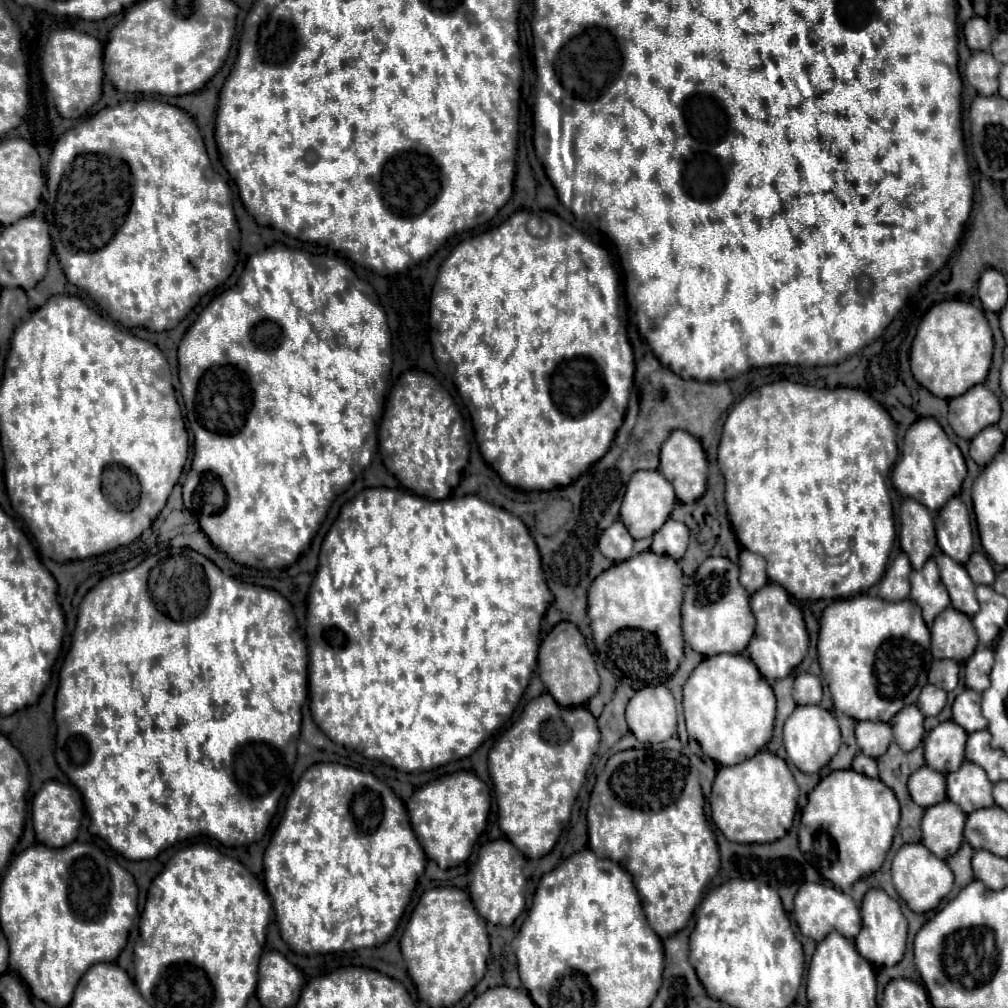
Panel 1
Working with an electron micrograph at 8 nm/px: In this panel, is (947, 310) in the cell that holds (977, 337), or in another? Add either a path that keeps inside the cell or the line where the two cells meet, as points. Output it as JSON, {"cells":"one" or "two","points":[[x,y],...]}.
{"cells":"one","points":[[971,337],[963,320]]}

